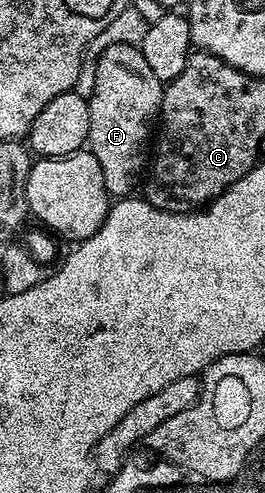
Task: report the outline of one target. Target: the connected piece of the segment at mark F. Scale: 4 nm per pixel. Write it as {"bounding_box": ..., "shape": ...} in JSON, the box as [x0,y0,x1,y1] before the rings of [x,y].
{"bounding_box":[87,45,164,199],"shape":[[[115,45],[106,47],[98,59],[98,71],[94,75],[94,95],[88,98],[90,107],[90,131],[87,148],[98,159],[98,167],[102,167],[102,179],[106,183],[106,191],[116,199],[123,199],[137,192],[150,157],[150,141],[148,132],[153,132],[154,125],[148,120],[155,118],[160,111],[160,100],[164,94],[164,85],[150,71],[146,64],[146,55],[135,45]]]}

